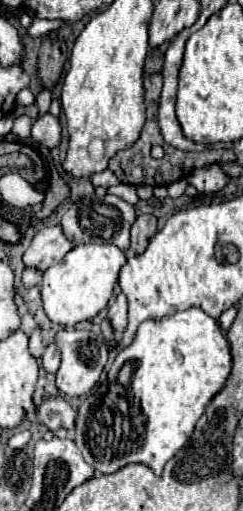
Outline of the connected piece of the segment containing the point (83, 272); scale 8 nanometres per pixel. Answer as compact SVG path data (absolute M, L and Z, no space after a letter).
M78 244L70 254L66 254L66 258L62 258L62 262L44 272L42 302L46 316L62 326L74 326L94 318L106 308L124 264L126 256L114 244Z

